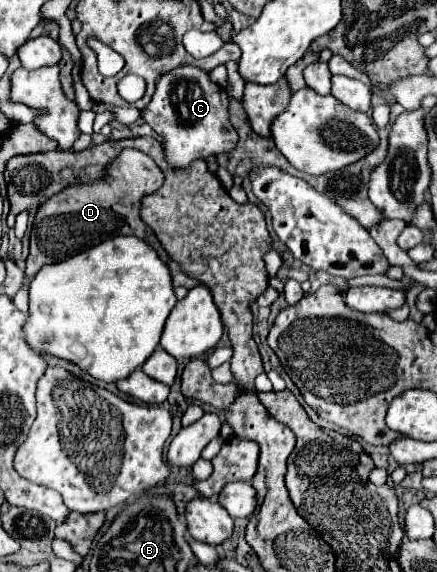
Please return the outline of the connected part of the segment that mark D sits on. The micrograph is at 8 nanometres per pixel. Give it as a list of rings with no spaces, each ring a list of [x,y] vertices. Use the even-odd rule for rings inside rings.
[[[123,150],[123,154],[119,154],[119,158],[111,162],[111,166],[107,166],[105,176],[89,184],[85,182],[73,184],[63,192],[55,194],[53,198],[49,198],[45,204],[39,206],[39,212],[35,214],[33,232],[31,232],[31,252],[27,258],[25,276],[33,278],[33,274],[39,272],[41,266],[79,254],[115,234],[123,234],[123,236],[137,234],[147,244],[151,244],[153,250],[159,254],[159,258],[169,266],[173,286],[185,286],[185,288],[199,286],[201,282],[185,276],[179,270],[179,266],[167,256],[161,242],[155,238],[153,230],[147,224],[143,224],[139,218],[141,198],[145,194],[153,194],[155,190],[159,190],[159,186],[163,186],[163,172],[159,170],[159,166],[155,166],[155,162],[151,162],[151,158],[147,158],[147,154],[143,152]],[[133,224],[143,224],[143,226],[137,230],[137,226]]]

